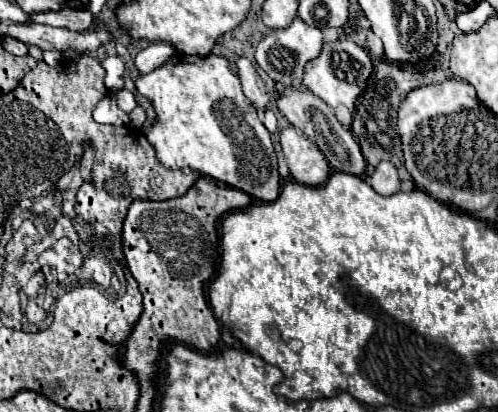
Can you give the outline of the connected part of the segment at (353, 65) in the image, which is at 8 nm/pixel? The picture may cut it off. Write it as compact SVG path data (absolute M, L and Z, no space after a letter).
M341 37L335 43L323 43L321 57L315 57L313 61L309 61L309 65L305 65L303 85L309 91L313 91L317 97L321 97L327 105L335 107L341 103L353 111L355 99L365 89L371 73L373 73L373 63L371 63L371 57L367 55L367 51L363 47L359 47L357 43Z

